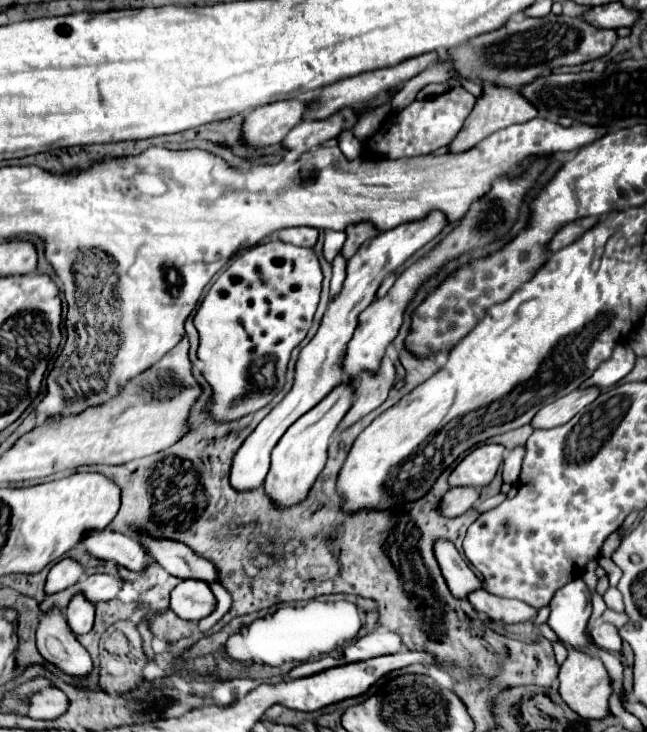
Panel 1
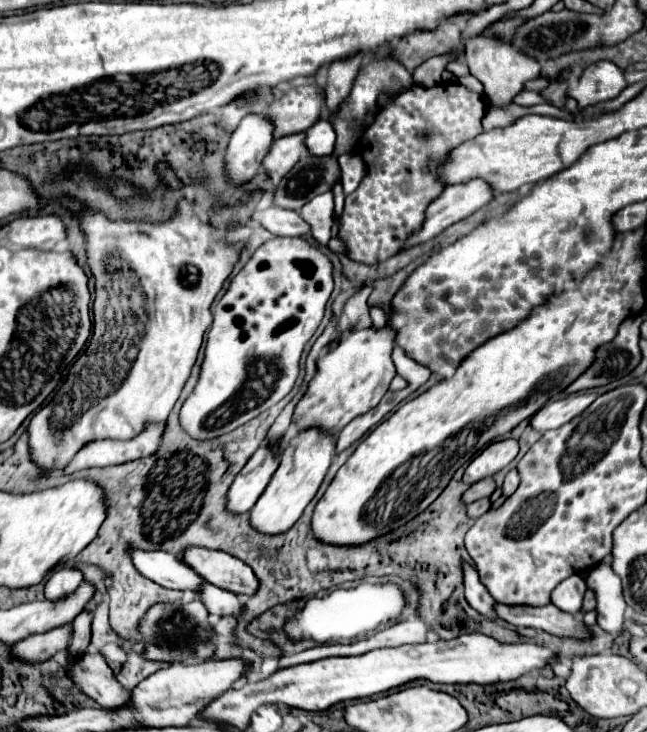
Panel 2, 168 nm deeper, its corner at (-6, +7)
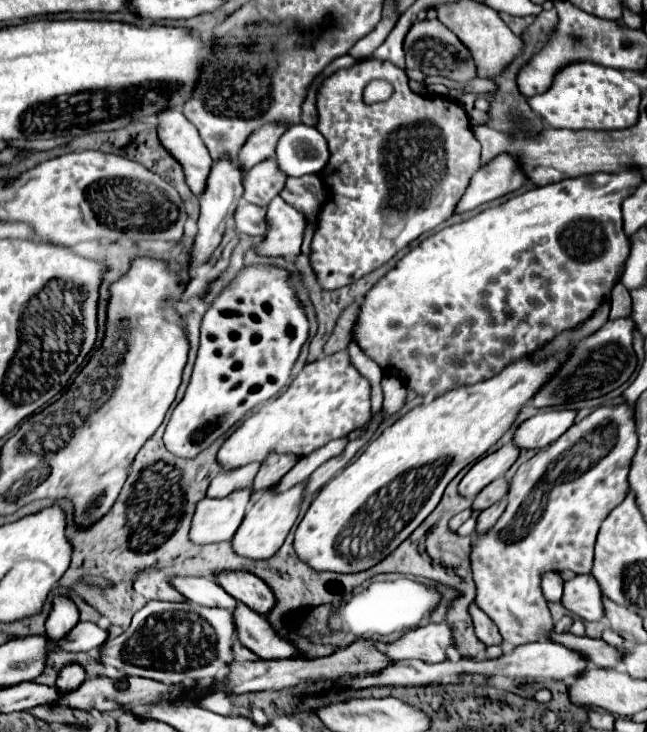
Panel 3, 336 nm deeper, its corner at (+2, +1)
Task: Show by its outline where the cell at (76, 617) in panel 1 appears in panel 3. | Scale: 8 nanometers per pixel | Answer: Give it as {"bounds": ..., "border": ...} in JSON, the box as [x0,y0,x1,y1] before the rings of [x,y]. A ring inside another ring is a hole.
{"bounds":[56,663,86,693],"border":[[[72,663],[72,665],[66,665],[60,675],[58,675],[58,681],[56,681],[56,687],[60,693],[70,693],[74,689],[78,689],[86,679],[86,673],[80,665]]]}

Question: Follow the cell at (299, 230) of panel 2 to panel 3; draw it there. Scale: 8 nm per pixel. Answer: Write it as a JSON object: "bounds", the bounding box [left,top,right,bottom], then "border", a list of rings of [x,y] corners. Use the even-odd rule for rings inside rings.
{"bounds":[234,203,266,235],"border":[[[240,203],[238,211],[234,213],[234,225],[240,233],[246,235],[264,235],[264,215],[266,209],[250,205],[250,203]]]}

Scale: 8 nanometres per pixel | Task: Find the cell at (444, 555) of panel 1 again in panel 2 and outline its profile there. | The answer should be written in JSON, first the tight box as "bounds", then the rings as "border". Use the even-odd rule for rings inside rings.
{"bounds":[462,565,494,615],"border":[[[462,565],[464,567],[464,593],[466,601],[482,615],[490,615],[494,611],[494,599],[490,597],[488,589],[482,585],[476,567],[472,565]]]}

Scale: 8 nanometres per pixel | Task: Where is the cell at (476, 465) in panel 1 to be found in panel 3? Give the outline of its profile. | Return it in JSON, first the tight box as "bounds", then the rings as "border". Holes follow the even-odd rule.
{"bounds":[460,443,518,497],"border":[[[508,443],[504,447],[500,447],[494,453],[488,453],[486,457],[482,457],[460,481],[460,495],[462,497],[474,497],[478,495],[478,491],[482,491],[482,487],[486,487],[488,483],[492,483],[494,479],[502,477],[518,459],[518,449],[514,443]]]}

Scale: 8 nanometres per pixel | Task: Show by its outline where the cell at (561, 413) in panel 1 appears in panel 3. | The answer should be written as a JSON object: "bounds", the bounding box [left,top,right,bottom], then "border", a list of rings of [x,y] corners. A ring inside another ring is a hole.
{"bounds":[514,407,576,449],"border":[[[558,407],[554,411],[538,413],[516,429],[514,443],[520,449],[548,447],[574,423],[574,417],[576,417],[576,411],[568,407]]]}

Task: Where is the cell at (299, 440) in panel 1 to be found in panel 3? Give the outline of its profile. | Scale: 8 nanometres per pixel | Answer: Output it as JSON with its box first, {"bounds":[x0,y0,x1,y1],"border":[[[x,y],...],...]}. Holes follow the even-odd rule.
{"bounds":[232,483,304,559],"border":[[[304,483],[284,491],[284,493],[274,493],[270,489],[266,489],[262,493],[262,497],[250,507],[250,511],[246,513],[242,525],[238,527],[234,539],[232,539],[232,549],[236,555],[248,557],[248,559],[270,559],[276,555],[276,551],[282,547],[290,527],[294,525],[296,517],[298,517],[298,505],[302,501],[304,495]]]}

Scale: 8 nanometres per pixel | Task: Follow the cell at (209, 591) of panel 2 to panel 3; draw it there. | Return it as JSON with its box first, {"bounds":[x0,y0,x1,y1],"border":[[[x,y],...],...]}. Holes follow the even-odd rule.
{"bounds":[232,603,302,659],"border":[[[240,603],[232,613],[236,619],[240,643],[260,659],[294,659],[302,655],[292,641],[280,637],[272,629],[270,621],[264,615],[252,611],[244,603]]]}

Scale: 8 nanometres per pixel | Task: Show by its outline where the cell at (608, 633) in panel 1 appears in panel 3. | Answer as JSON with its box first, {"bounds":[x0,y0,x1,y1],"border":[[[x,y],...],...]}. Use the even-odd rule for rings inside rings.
{"bounds":[560,575,604,621],"border":[[[576,575],[566,581],[560,603],[584,621],[600,621],[604,617],[602,591],[592,575]]]}

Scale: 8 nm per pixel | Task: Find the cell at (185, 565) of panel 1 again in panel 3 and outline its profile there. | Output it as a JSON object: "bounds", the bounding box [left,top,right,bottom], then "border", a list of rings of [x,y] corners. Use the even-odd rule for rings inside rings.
{"bounds":[216,571,274,615],"border":[[[228,571],[228,573],[220,573],[216,577],[216,581],[230,593],[234,595],[234,599],[238,599],[240,603],[248,605],[250,609],[268,615],[274,609],[274,593],[270,591],[270,587],[266,587],[266,583],[262,579],[258,579],[252,573],[246,571]]]}

